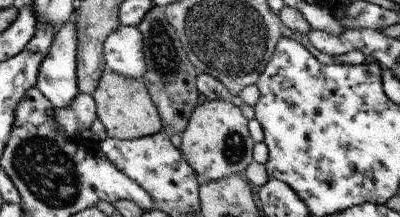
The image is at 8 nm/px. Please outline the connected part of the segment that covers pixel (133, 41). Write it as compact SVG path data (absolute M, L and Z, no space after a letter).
M120 25L103 46L105 69L113 74L142 81L147 72L144 38L137 27Z

